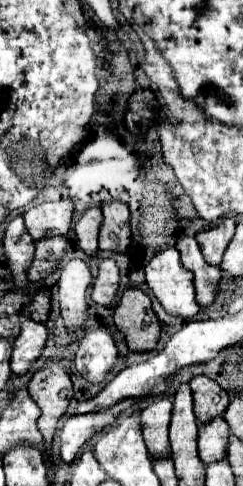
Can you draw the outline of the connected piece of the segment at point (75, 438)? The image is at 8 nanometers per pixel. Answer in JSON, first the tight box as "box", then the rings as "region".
{"box":[59,401,131,463],"region":[[[121,401],[111,409],[97,411],[97,413],[85,413],[85,415],[73,415],[63,421],[63,427],[59,431],[61,437],[61,447],[59,447],[59,457],[65,463],[71,463],[81,449],[83,443],[87,443],[97,431],[101,431],[105,425],[111,425],[113,419],[125,411],[131,405],[129,401]]]}

